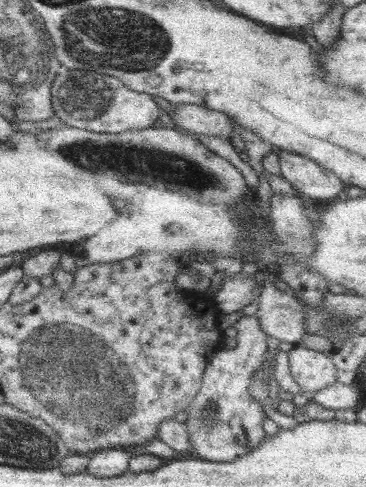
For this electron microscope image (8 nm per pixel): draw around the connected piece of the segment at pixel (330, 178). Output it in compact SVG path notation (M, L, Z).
M281 150L279 164L282 177L286 178L294 189L319 203L340 198L346 189L343 181L335 173L318 165L313 159L304 155Z

